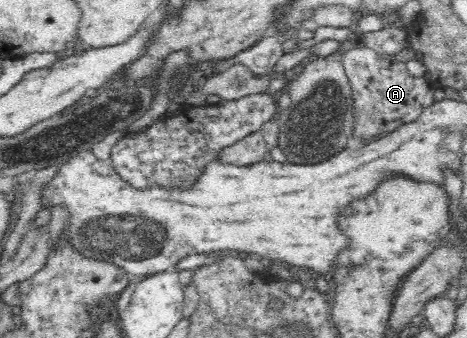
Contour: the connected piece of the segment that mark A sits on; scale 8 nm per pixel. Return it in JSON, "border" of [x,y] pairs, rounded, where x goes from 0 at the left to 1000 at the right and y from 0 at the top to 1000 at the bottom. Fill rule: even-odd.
{"border":[[[758,130],[756,139],[741,145],[734,166],[734,198],[739,216],[749,237],[752,269],[758,293],[760,337],[758,358],[760,376],[756,405],[775,411],[792,411],[814,399],[814,393],[831,393],[848,388],[852,376],[874,370],[895,352],[895,343],[912,317],[921,317],[925,305],[931,305],[940,287],[938,257],[923,249],[919,237],[910,231],[887,231],[874,204],[869,204],[869,186],[850,180],[844,166],[831,169],[827,160],[816,163],[784,139],[777,130]]]}

